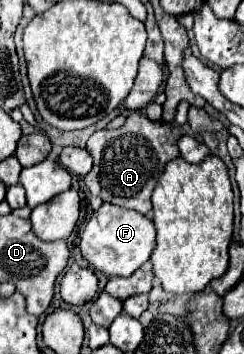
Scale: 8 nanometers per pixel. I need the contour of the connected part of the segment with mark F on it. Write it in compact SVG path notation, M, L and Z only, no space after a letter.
M103 203L103 207L99 211L95 211L81 235L81 253L83 257L93 265L93 269L103 271L107 277L129 277L133 275L153 253L155 249L155 227L153 221L133 209L125 209L119 205L111 205L111 203Z

